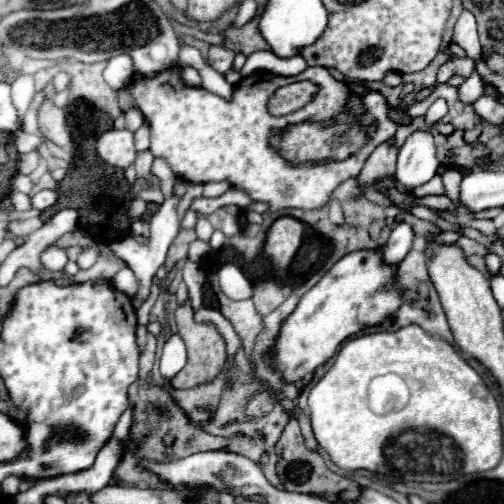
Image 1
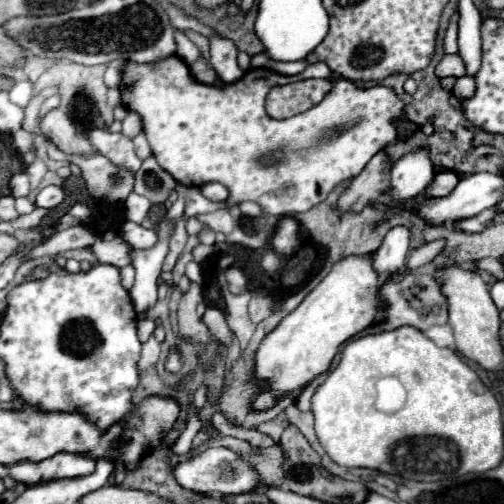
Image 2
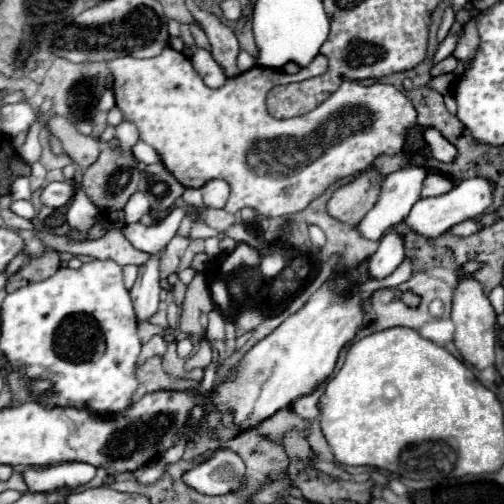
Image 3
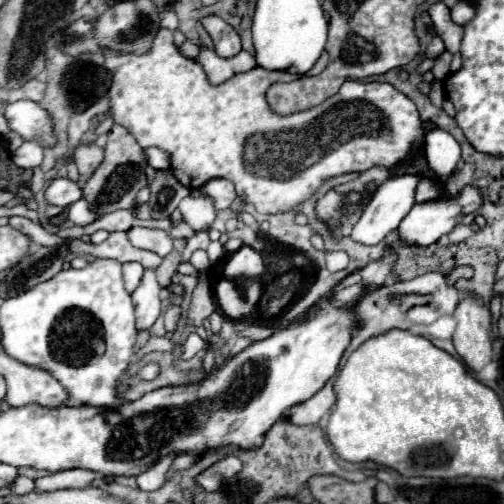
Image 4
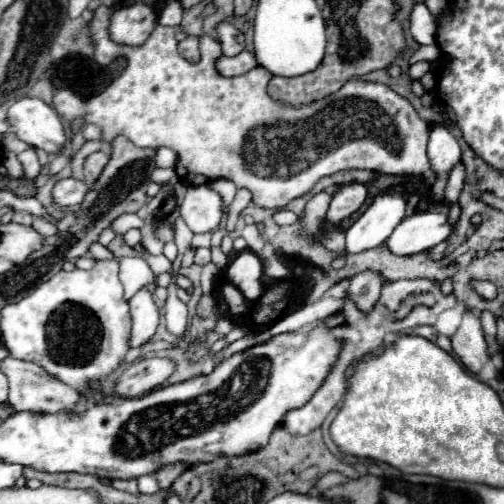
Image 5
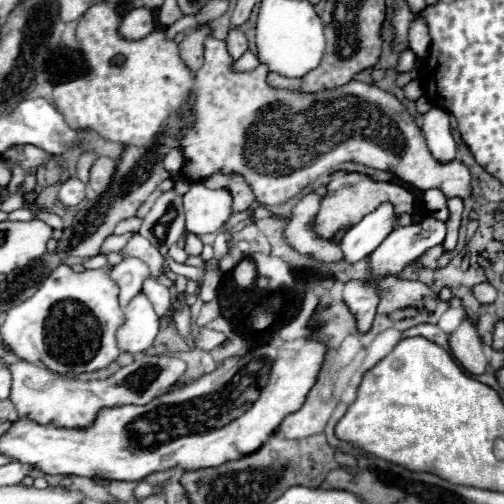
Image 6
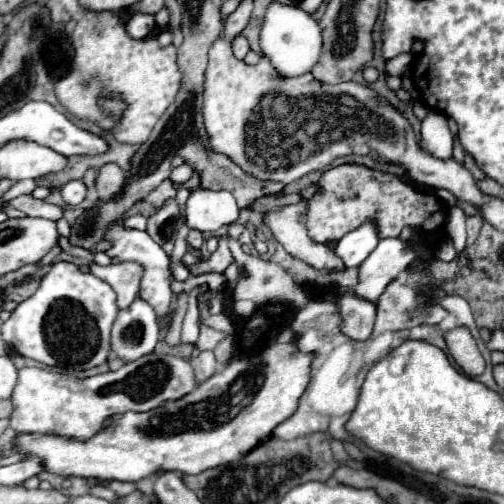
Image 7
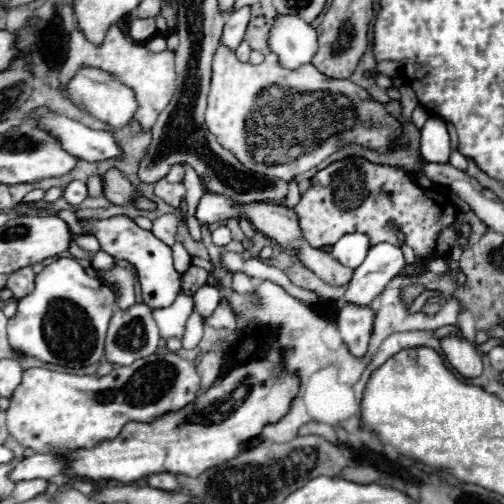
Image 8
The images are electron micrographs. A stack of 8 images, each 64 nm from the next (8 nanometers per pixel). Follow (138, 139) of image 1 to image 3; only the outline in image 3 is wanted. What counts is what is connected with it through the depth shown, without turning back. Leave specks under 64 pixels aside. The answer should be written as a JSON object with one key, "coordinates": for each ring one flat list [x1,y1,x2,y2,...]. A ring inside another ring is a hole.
{"coordinates":[[138,142,138,144,134,146,134,156,136,156,140,162,144,162,144,164,162,162,160,154,158,154,152,146,148,146,148,144,144,144,144,142]]}

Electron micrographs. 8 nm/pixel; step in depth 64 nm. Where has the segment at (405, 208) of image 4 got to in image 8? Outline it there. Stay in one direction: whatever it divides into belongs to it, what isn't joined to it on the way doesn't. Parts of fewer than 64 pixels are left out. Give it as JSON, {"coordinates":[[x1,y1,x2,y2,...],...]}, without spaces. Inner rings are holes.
{"coordinates":[[356,232,356,234,346,234,342,236,332,248,330,254,344,266,348,268,358,268,368,252,370,244,368,244,368,236]]}

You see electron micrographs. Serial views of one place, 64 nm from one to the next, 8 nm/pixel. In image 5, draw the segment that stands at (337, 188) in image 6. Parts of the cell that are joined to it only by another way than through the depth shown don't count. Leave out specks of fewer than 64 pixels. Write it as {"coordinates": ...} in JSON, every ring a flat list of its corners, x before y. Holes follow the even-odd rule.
{"coordinates":[[350,180,346,184,338,184,338,190,332,194,328,212,326,212,326,222,330,226,340,226,346,218,350,218,354,212,360,210,360,206,368,198,368,184]]}

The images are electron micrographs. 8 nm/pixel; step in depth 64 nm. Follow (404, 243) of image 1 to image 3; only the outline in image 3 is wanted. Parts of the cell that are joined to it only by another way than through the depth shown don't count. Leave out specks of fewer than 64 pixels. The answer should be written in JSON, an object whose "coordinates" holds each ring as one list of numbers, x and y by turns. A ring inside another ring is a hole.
{"coordinates":[[388,232,380,240,378,252,366,262,368,276,374,280,382,280,390,276,404,260,404,246,402,246,402,236,396,232]]}

